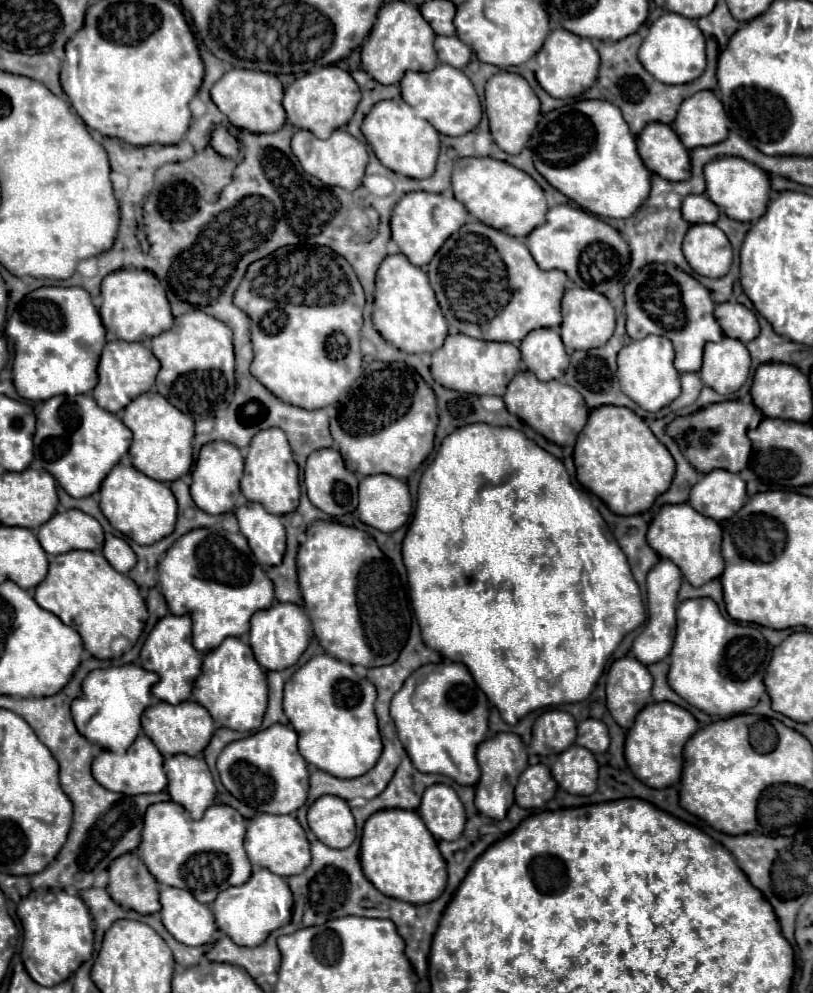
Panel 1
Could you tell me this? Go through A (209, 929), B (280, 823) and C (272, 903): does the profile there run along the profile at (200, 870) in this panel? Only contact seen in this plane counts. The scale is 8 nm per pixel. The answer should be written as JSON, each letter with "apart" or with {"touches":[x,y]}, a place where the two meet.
{"A":{"touches":[188,891]},"B":{"touches":[244,846]},"C":{"touches":[234,885]}}

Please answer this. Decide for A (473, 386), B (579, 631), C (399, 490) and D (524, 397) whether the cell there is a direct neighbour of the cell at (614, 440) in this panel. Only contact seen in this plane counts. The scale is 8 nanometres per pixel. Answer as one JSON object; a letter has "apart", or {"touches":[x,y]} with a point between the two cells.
{"A":"apart","B":{"touches":[586,490]},"C":"apart","D":{"touches":[582,429]}}

